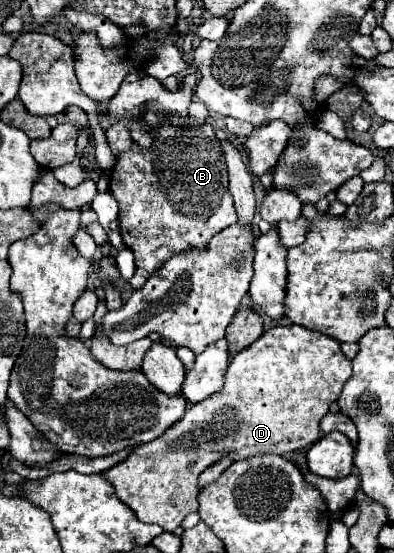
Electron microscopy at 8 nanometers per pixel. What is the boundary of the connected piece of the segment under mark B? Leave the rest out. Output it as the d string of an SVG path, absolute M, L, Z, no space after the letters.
M209 124L201 126L161 126L155 134L155 142L149 150L133 144L131 150L117 158L117 164L111 172L111 192L119 202L119 232L123 242L135 254L135 274L131 286L141 288L149 276L153 276L161 264L173 258L177 252L187 252L195 248L205 248L209 240L219 234L219 230L229 228L237 222L237 212L233 198L229 194L229 176L225 170L225 154L221 142L215 136L215 130Z

